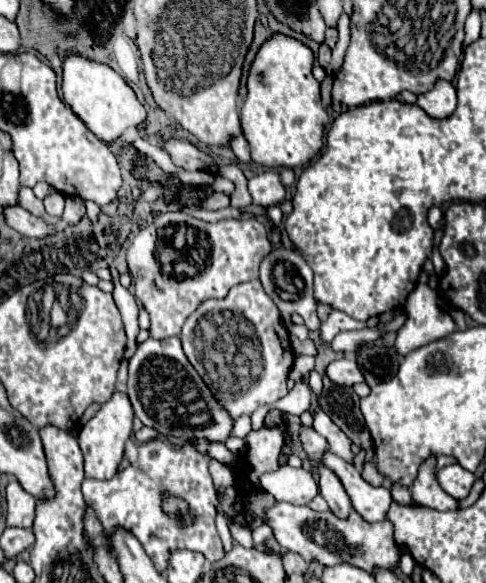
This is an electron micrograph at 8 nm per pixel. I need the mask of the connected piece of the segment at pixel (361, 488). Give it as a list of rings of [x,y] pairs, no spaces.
[[[330,451],[324,453],[324,463],[326,463],[326,467],[330,467],[340,477],[346,493],[352,499],[352,507],[366,521],[382,521],[386,517],[386,513],[390,509],[390,503],[392,503],[388,487],[368,485],[360,477],[360,473],[356,471],[356,467],[352,463],[346,463],[344,459],[338,459],[338,455],[334,455]]]

